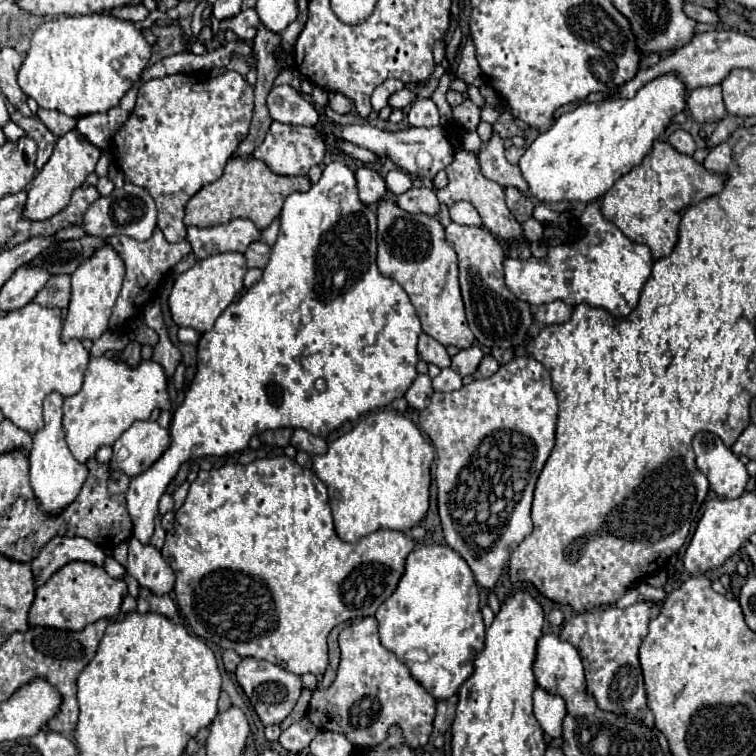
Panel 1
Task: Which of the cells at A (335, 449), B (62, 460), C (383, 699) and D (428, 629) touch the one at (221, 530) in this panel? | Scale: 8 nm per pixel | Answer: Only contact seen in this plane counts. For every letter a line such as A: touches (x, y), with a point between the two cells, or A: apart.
A: touches (333, 520)
B: apart
C: touches (362, 618)
D: touches (397, 582)

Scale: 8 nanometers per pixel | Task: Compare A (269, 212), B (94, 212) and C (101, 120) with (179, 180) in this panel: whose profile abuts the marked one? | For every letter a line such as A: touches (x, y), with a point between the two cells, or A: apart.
A: touches (199, 189)
B: touches (149, 195)
C: touches (128, 117)

